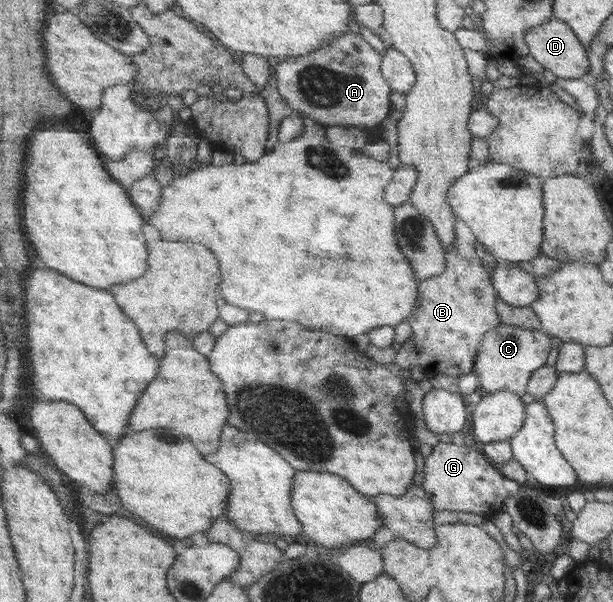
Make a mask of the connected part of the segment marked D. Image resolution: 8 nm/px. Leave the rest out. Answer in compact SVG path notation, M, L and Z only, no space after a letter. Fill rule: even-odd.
M551 18L542 25L531 27L525 32L524 40L528 45L528 53L531 53L537 63L541 63L557 78L584 79L590 71L590 61L586 49L581 45L573 30L559 19Z

